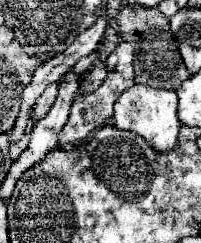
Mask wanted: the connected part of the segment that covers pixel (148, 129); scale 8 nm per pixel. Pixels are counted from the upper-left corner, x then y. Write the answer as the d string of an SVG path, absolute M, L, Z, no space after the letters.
M136 84L130 90L124 90L116 100L114 126L140 134L158 152L170 152L178 146L178 134L182 126L182 122L176 116L176 106L178 106L178 96L174 90L156 90L152 86Z

